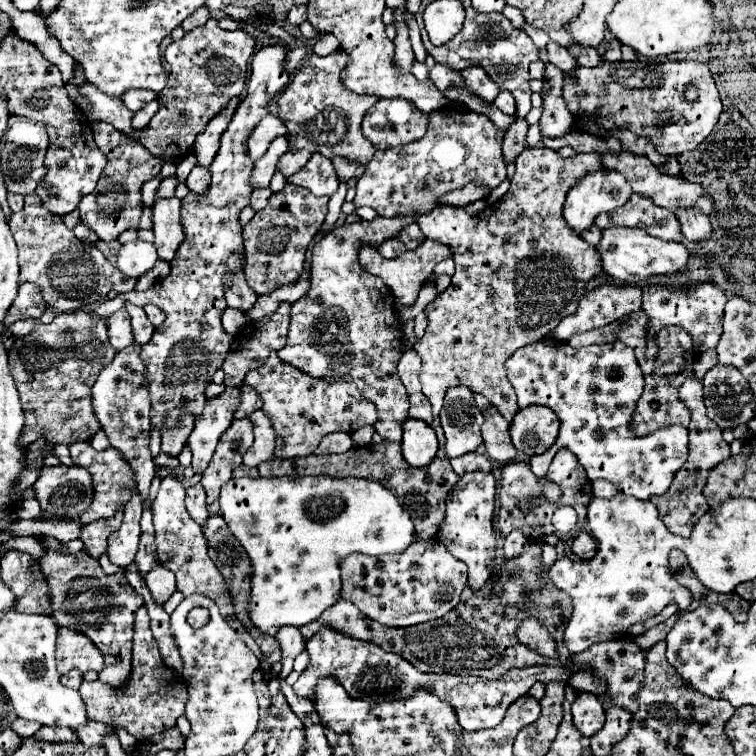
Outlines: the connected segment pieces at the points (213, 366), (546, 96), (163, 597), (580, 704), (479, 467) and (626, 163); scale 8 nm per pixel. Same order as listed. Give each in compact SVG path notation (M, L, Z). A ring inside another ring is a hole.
M262 47L254 55L248 95L238 105L228 129L222 135L220 151L210 165L212 183L204 195L186 195L182 199L182 225L186 239L170 263L170 273L152 287L152 293L128 293L132 305L152 303L166 313L164 323L154 331L152 341L142 347L142 359L148 369L148 391L152 399L152 425L162 427L164 415L174 407L200 415L206 405L204 389L212 375L222 367L232 337L224 331L220 317L226 309L222 275L244 269L244 247L240 211L250 203L252 187L248 183L252 161L248 157L248 137L260 119L268 113L268 103L286 87L290 73L284 67L286 49ZM182 397L190 397L182 401Z
M546 63L542 77L542 137L562 137L564 133L572 131L574 115L568 111L568 105L562 97L562 87L564 73L556 65Z
M156 565L152 573L146 575L144 581L152 593L154 603L158 605L164 605L170 599L170 595L176 591L176 579L168 569L164 569L164 565Z
M578 693L574 705L572 705L572 717L574 725L580 733L586 737L592 737L598 729L602 729L606 717L604 717L604 707L600 699L592 693Z
M468 453L468 455L462 455L458 459L452 459L452 469L462 477L464 473L470 473L470 471L492 471L492 461L486 457L486 455L480 455L480 453Z
M620 151L620 153L600 153L600 161L606 169L620 171L634 185L634 193L650 197L658 207L664 207L672 213L676 213L676 209L680 209L680 207L700 207L706 215L712 211L712 197L700 185L690 183L682 177L670 177L670 175L660 173L652 165L652 161L648 161L648 157L640 157L640 155Z

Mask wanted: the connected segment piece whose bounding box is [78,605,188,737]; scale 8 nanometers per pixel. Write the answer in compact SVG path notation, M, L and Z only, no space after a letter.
M142 605L134 619L134 653L132 653L132 677L122 691L114 691L100 681L84 681L78 689L86 713L90 719L106 723L110 727L124 727L134 737L150 737L154 733L162 733L176 725L176 719L184 715L184 707L188 701L188 691L184 685L184 699L182 699L182 677L164 665L158 643L150 631L150 617L146 605Z

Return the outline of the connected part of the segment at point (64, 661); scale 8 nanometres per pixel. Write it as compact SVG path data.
M58 629L58 641L56 641L56 661L58 661L58 673L66 675L72 669L78 671L96 671L104 669L104 659L100 649L84 637L84 633L74 629Z

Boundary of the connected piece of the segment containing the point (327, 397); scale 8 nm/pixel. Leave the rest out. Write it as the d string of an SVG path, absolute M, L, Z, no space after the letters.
M272 353L272 357L268 357L264 365L252 369L244 383L254 387L264 401L262 411L270 417L276 431L274 455L280 459L312 455L324 435L336 431L354 433L358 427L374 425L378 421L376 407L366 397L362 397L354 383L348 383L344 379L338 379L334 383L314 379L292 365L284 365L276 353Z

